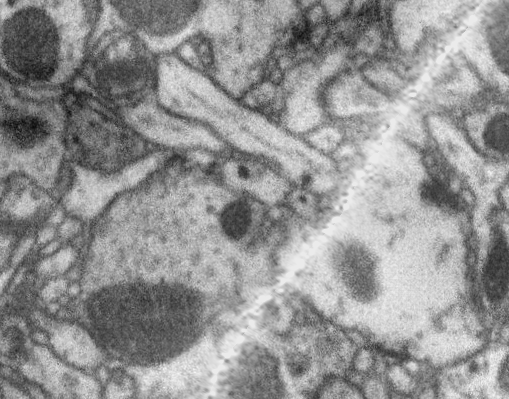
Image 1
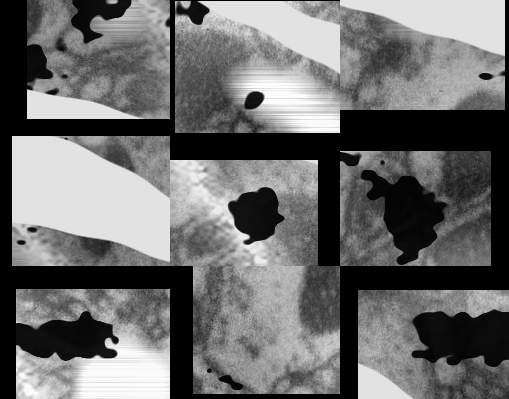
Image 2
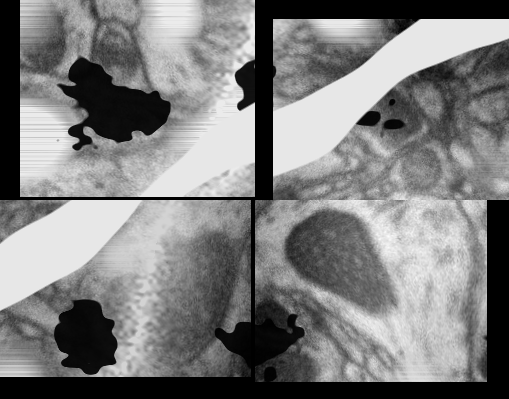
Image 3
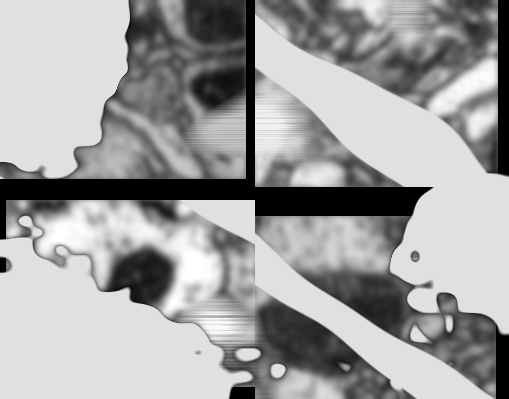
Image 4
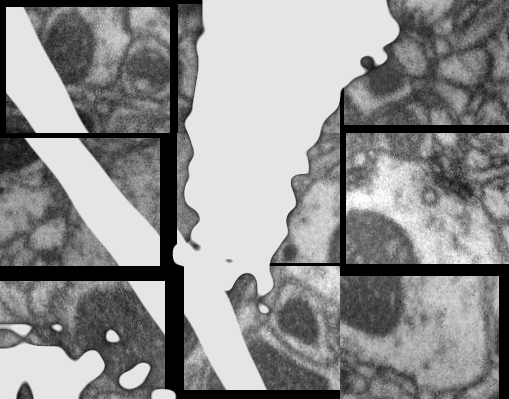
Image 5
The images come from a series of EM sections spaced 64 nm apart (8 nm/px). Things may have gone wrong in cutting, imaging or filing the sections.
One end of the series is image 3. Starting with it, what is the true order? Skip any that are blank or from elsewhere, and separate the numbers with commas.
3, 5, 2, 4, 1

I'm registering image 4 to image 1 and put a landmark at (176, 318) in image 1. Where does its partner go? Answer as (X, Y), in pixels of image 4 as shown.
(292, 328)

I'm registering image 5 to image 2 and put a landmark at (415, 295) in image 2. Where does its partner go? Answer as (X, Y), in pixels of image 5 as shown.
(125, 149)

